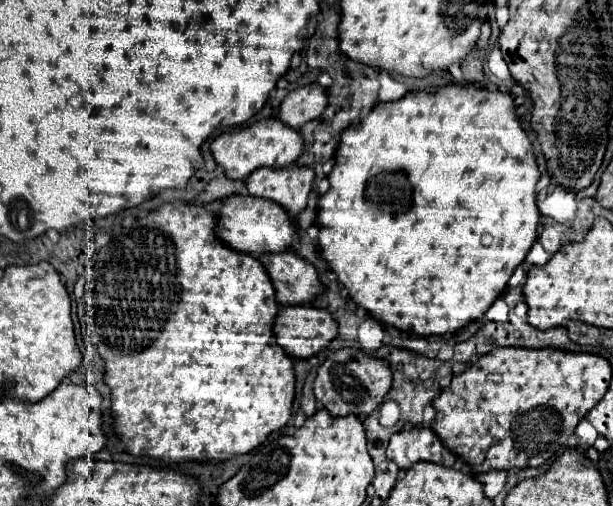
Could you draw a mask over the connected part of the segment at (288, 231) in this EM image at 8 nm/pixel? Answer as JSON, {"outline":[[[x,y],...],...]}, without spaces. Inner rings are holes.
{"outline":[[[229,195],[221,199],[221,225],[217,233],[221,233],[221,239],[225,245],[231,249],[239,249],[239,253],[279,253],[289,249],[289,245],[297,237],[297,229],[285,209],[281,209],[277,203],[261,199],[261,197],[251,197],[251,195]]]}

